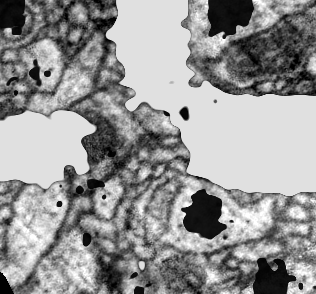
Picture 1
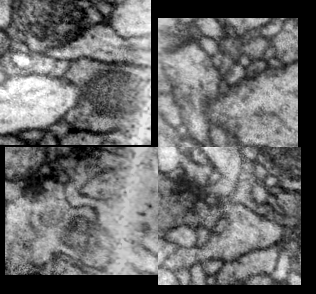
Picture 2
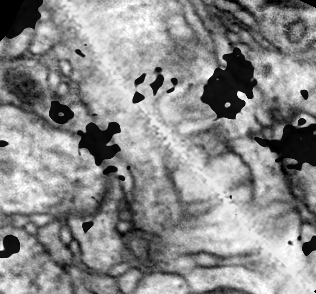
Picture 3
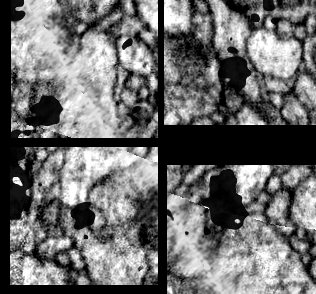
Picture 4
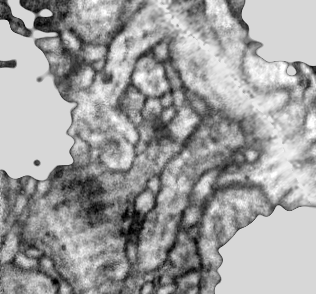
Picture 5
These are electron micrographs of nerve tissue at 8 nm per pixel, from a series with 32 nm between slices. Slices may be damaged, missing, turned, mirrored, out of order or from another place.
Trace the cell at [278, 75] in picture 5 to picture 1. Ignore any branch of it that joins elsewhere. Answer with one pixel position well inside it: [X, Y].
[42, 58]

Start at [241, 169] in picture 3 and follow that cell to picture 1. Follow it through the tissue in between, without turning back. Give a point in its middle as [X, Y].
[110, 192]

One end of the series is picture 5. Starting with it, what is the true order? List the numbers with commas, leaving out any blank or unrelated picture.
5, 3, 4, 2, 1

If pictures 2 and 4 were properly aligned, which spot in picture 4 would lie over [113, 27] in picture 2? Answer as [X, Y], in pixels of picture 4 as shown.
[253, 39]

